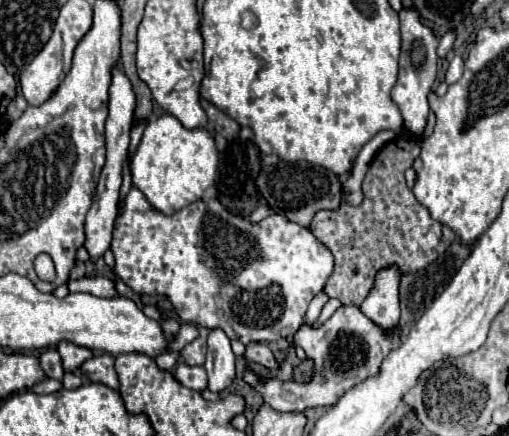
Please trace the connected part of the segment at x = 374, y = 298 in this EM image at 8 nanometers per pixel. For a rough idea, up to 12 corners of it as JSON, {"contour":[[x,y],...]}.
{"contour":[[399,268],[375,274],[361,310],[381,328],[399,324]]}

